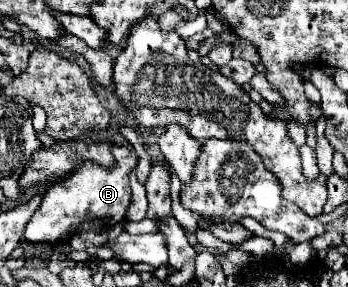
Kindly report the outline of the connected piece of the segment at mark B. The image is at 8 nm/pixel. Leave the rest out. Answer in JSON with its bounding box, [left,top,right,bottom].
[25,146,137,242]

